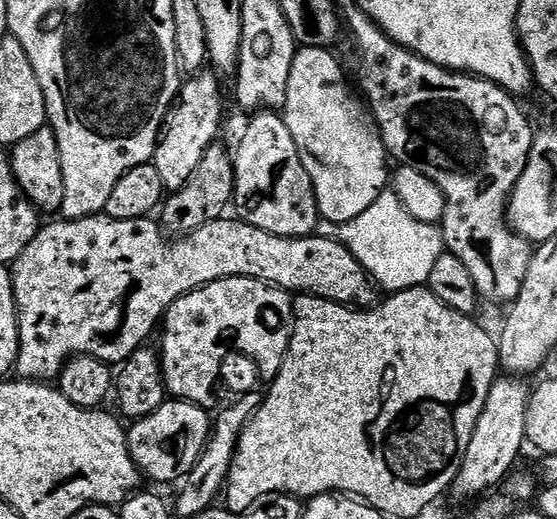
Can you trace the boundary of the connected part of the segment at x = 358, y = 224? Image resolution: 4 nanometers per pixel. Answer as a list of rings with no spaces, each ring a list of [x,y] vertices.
[[[385,191],[373,207],[361,211],[357,219],[338,226],[337,239],[355,256],[357,263],[365,267],[376,286],[380,290],[387,289],[388,294],[426,286],[433,266],[445,252],[442,228],[413,219],[413,215],[401,207],[401,201],[393,191]]]

